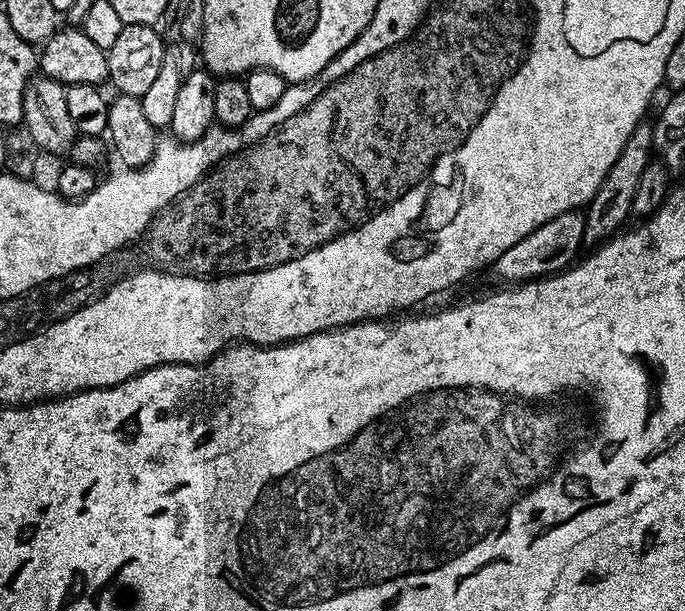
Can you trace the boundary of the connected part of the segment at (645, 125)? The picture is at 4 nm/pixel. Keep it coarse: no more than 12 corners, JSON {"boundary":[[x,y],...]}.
{"boundary":[[641,121],[586,206],[583,242],[593,248],[631,217],[653,153]]}

